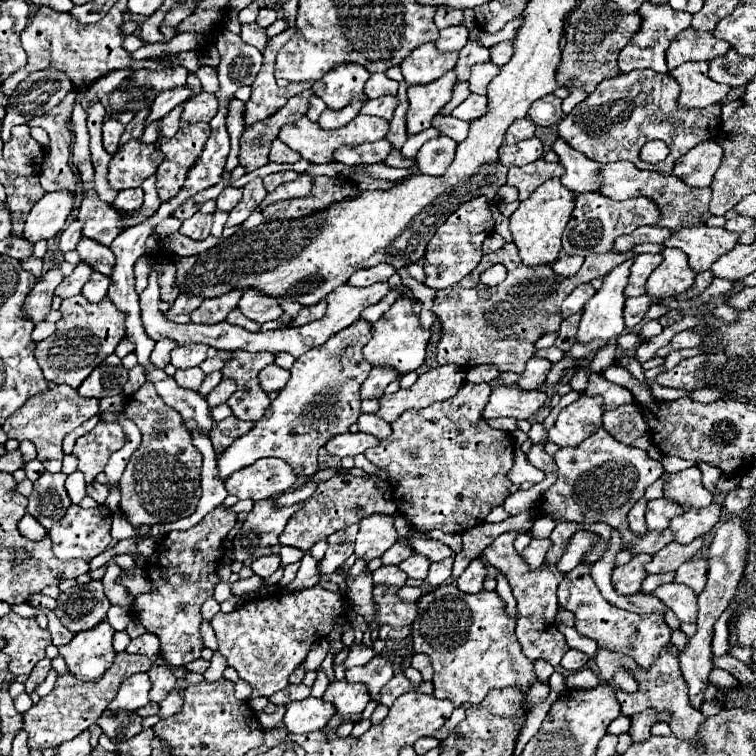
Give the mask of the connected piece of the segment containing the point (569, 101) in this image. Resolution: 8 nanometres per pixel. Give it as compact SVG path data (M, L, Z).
M573 90L565 100L563 100L563 114L569 114L581 100L585 100L587 94L583 90Z

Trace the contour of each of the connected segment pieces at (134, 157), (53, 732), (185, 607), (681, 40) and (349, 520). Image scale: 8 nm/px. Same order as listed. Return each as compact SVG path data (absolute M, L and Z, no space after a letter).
M129 140L109 162L109 186L113 190L141 186L157 170L161 158L161 152L153 144Z
M117 652L113 666L97 682L81 682L71 672L61 674L55 682L55 688L23 714L23 730L29 734L27 742L29 750L57 748L61 742L73 740L77 734L95 724L95 720L103 714L109 700L115 696L119 684L127 676L137 672L147 672L149 668L151 668L151 658L143 658L139 654L129 654L129 652Z
M217 506L193 528L183 532L169 532L155 548L155 554L147 560L149 580L153 582L155 590L139 594L135 598L133 610L139 614L139 620L147 628L147 632L159 636L161 656L173 668L185 666L201 658L201 604L209 596L213 596L213 588L219 582L215 570L224 556L223 538L229 534L235 522L237 514L229 512L225 506Z
M693 28L683 30L679 34L679 38L675 38L671 42L671 46L667 48L669 72L691 60L707 60L709 62L711 58L727 54L729 48L731 48L729 42L715 38L711 32L697 32Z
M339 474L327 482L319 482L313 496L307 498L303 502L303 508L289 518L283 534L279 536L279 542L283 546L295 546L299 550L309 550L315 542L331 536L333 532L337 532L341 528L347 528L347 526L359 522L365 516L395 514L395 512L397 512L395 502L385 500L383 492L377 490L377 486L371 480L365 480L359 476Z

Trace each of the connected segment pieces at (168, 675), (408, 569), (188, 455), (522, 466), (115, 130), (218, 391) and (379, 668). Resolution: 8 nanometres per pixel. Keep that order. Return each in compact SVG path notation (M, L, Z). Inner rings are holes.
M155 666L149 672L151 678L151 702L161 702L173 688L175 688L175 676L169 666Z
M413 552L411 558L407 558L407 560L403 560L403 562L399 564L399 568L401 568L409 578L421 578L421 580L425 580L429 566L431 566L431 562L429 562L427 558L423 558L421 554L417 554L417 552Z
M147 382L147 390L143 385L127 400L123 412L129 420L133 420L141 434L143 442L139 450L131 456L127 462L127 468L121 476L121 510L125 518L133 524L133 528L139 526L151 526L151 524L165 524L175 522L179 518L191 516L197 508L197 502L201 498L201 452L195 448L191 432L183 426L181 416L177 410L171 410L155 392L151 382ZM163 420L165 432L155 432L155 424Z
M517 448L517 450L515 450L515 466L513 466L513 470L509 472L509 480L519 486L521 482L531 480L531 478L545 478L545 474L543 474L541 470L537 470L533 464L529 464L527 456Z
M115 118L105 120L105 124L103 124L103 146L109 154L117 152L117 144L119 144L123 130L125 130L125 126L121 122L117 122Z
M221 380L221 384L207 396L207 402L211 408L215 408L219 404L225 404L233 392L235 392L235 382L233 380Z
M375 656L367 666L357 666L357 668L349 668L345 672L345 680L347 682L361 682L367 686L371 700L379 702L381 698L381 688L393 678L393 664L383 658L383 656Z

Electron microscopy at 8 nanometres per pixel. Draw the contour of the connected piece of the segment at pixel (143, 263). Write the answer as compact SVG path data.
M141 256L135 264L135 290L143 292L147 288L147 276L149 276L149 258Z

